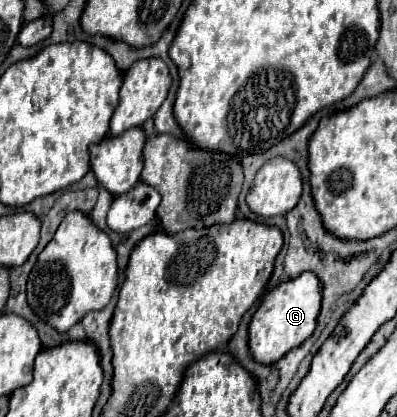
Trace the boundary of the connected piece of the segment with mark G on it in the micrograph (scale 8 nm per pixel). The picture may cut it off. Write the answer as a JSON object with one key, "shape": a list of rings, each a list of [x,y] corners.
{"shape":[[[304,272],[302,276],[286,280],[276,288],[268,290],[258,310],[254,312],[248,328],[250,334],[248,346],[254,360],[260,364],[278,362],[284,354],[288,354],[292,348],[298,348],[306,338],[310,338],[316,328],[316,318],[320,314],[320,302],[322,302],[322,286],[318,276],[314,276],[312,272]]]}

